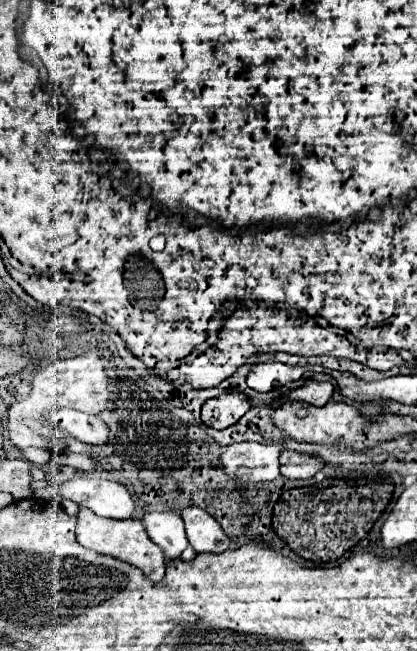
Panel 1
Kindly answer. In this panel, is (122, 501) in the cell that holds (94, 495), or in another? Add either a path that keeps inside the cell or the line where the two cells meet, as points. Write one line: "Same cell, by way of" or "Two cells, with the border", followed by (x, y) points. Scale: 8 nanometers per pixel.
Same cell, by way of (108, 498)

